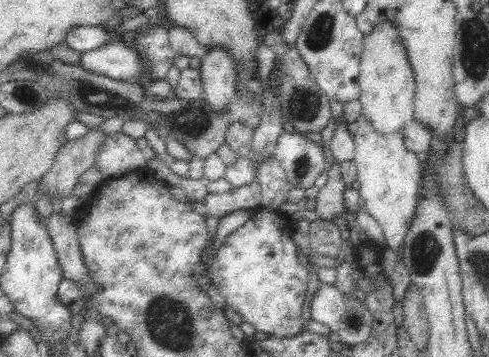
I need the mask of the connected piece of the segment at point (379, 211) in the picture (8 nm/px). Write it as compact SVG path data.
M362 113L356 121L358 128L354 135L355 158L352 162L357 166L357 179L360 183L358 192L363 199L363 206L383 231L385 244L382 249L389 248L396 252L401 250L407 220L411 218L417 205L417 187L423 159L406 149L402 129L383 135L373 128L365 114Z

